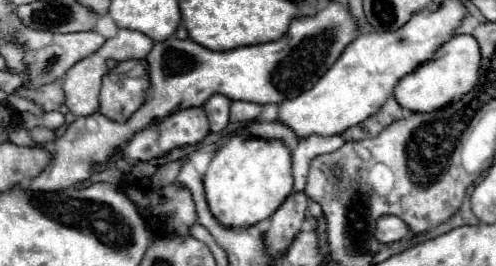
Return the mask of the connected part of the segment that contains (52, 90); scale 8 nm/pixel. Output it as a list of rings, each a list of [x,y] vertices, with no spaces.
[[[49,83],[43,89],[37,89],[37,91],[29,91],[29,89],[21,87],[21,89],[17,89],[17,95],[35,101],[45,111],[57,111],[59,105],[65,103],[65,95],[63,95],[63,89],[61,89],[59,83]]]

